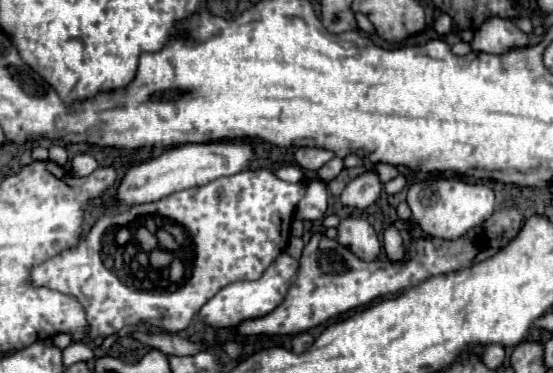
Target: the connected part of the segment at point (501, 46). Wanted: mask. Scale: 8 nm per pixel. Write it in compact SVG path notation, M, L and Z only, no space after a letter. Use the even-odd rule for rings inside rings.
M492 16L474 32L472 50L488 54L504 54L510 48L522 48L526 44L528 36L520 32L512 20Z

